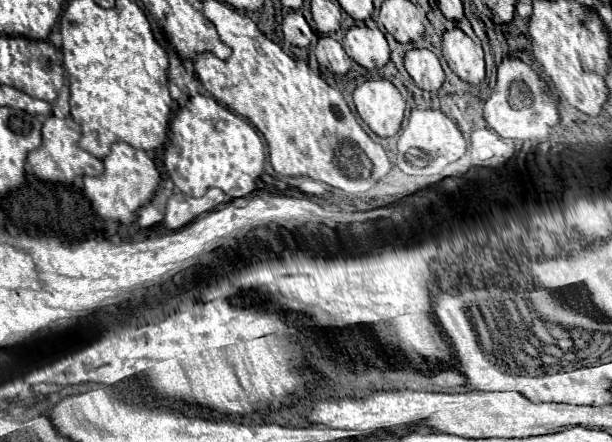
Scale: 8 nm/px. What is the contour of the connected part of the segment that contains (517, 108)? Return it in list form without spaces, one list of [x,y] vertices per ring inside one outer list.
[[[504,59],[498,67],[498,83],[484,105],[486,123],[500,137],[506,137],[506,139],[546,141],[550,135],[550,129],[558,123],[558,117],[560,115],[558,115],[556,103],[544,91],[544,85],[534,73],[534,69],[522,63],[520,59]]]

